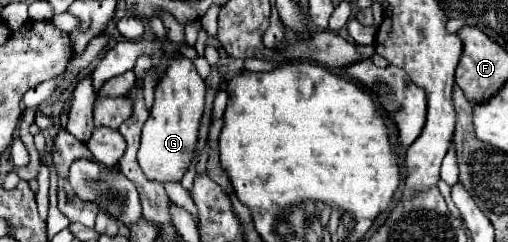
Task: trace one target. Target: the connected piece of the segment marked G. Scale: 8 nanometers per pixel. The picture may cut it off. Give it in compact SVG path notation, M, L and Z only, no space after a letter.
M170 58L166 74L156 86L156 100L150 118L142 130L142 144L138 150L138 164L152 182L180 182L196 156L198 130L204 116L206 82L196 72L192 60Z

